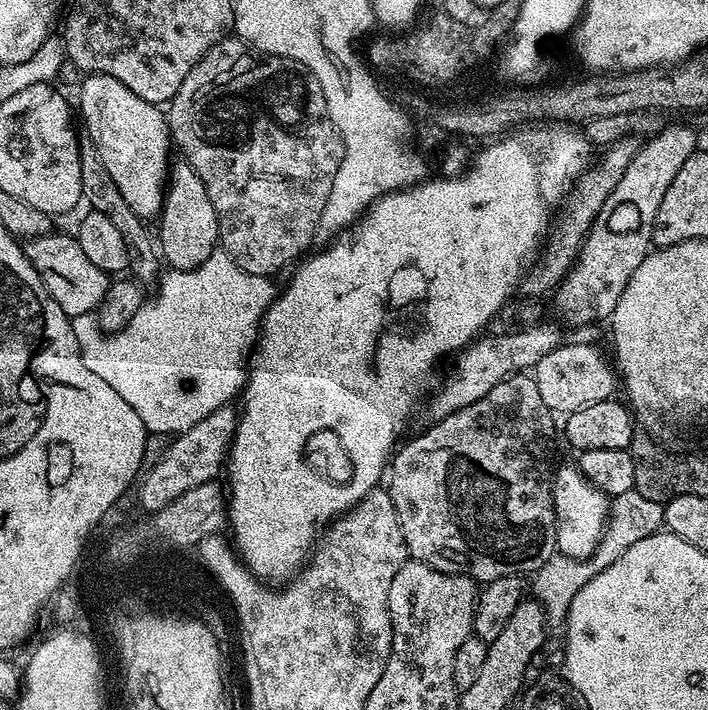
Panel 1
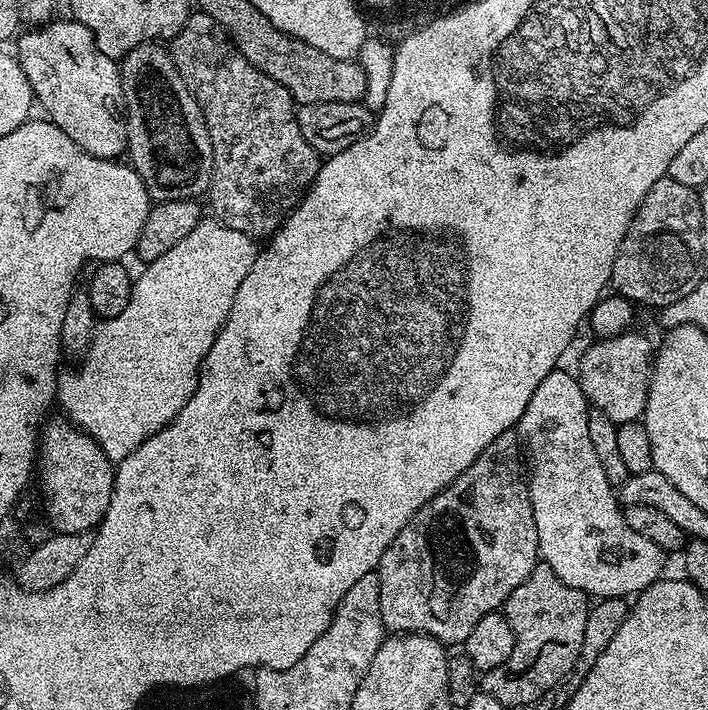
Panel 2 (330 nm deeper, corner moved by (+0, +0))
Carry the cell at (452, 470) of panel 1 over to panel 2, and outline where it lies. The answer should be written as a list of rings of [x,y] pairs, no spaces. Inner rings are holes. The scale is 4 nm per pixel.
[[[515,431],[498,434],[474,458],[474,462],[454,482],[450,482],[430,502],[410,518],[406,526],[386,546],[380,559],[380,617],[392,634],[420,632],[432,636],[445,646],[463,645],[470,630],[486,614],[503,609],[510,594],[538,566],[538,532],[525,469],[522,467],[522,445]]]

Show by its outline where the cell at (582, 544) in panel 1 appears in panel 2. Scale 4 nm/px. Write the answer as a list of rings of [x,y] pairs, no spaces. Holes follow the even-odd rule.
[[[557,368],[538,384],[517,424],[516,433],[522,445],[528,493],[538,532],[538,554],[562,582],[582,590],[585,595],[597,599],[626,598],[643,592],[663,575],[666,554],[627,525],[619,497],[591,445],[587,429],[589,407],[579,379]]]

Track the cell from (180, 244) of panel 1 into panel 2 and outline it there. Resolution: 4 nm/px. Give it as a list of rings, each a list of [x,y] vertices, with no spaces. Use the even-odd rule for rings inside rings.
[[[160,42],[139,44],[122,57],[119,69],[128,121],[126,156],[132,169],[142,178],[149,197],[156,202],[203,197],[212,187],[212,143],[204,121],[204,109],[186,82],[182,82],[182,74],[178,74],[174,66],[171,51]]]

